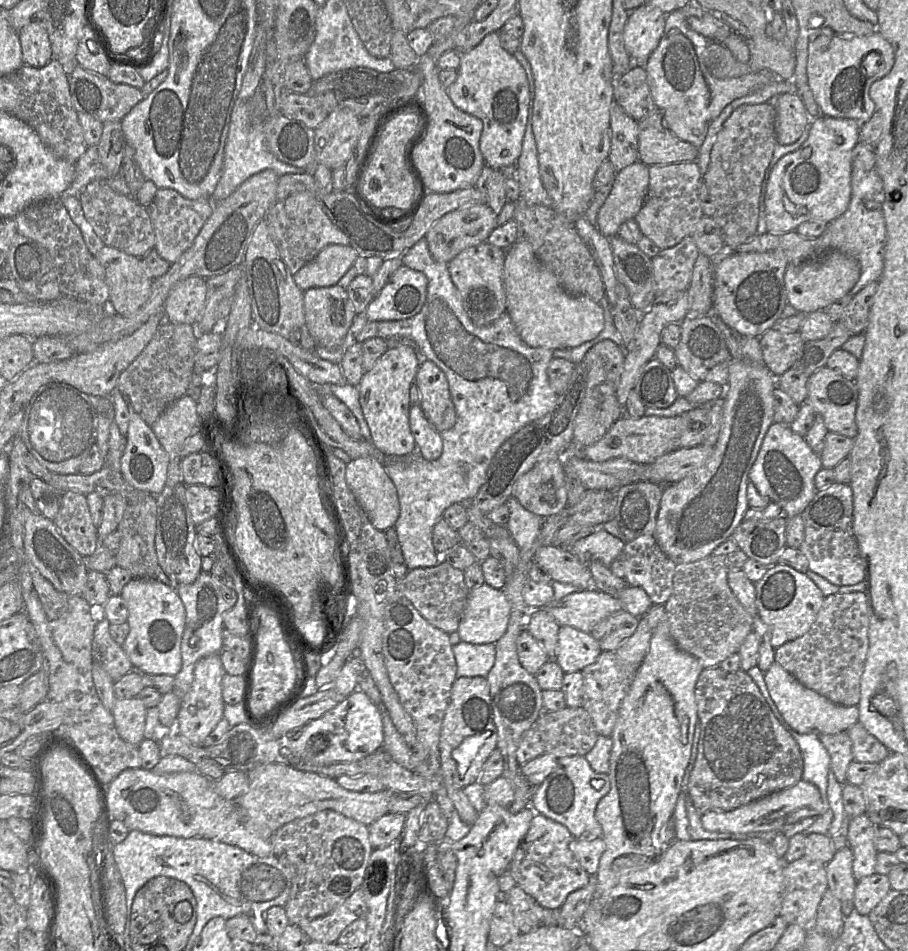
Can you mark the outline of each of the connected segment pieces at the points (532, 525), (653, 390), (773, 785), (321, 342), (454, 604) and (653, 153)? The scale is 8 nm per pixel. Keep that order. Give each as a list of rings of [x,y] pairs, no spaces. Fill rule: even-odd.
[[[514,496],[509,497],[505,504],[509,509],[506,528],[520,550],[534,549],[545,517],[527,511]]]
[[[655,358],[643,366],[633,391],[650,408],[667,408],[678,398],[671,370]]]
[[[719,666],[705,668],[695,685],[701,734],[688,793],[699,814],[731,811],[752,801],[796,785],[802,780],[804,761],[793,736],[774,716],[760,689],[746,671],[727,672]]]
[[[338,284],[303,291],[307,329],[317,347],[335,349],[342,345],[356,316],[346,289]]]
[[[447,562],[434,567],[409,570],[404,578],[397,579],[397,590],[434,627],[447,634],[457,631],[469,593],[463,571],[454,568]]]
[[[656,108],[650,115],[637,122],[639,160],[647,166],[696,161],[699,148],[675,136],[666,126],[663,112]]]

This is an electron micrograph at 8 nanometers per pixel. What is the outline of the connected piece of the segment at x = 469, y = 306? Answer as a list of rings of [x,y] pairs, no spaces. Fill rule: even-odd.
[[[484,241],[463,250],[448,262],[450,277],[461,295],[463,307],[477,326],[487,326],[506,313],[506,293],[503,283],[505,252],[506,250]]]

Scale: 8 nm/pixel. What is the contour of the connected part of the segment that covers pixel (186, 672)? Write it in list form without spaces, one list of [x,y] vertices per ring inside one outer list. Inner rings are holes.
[[[201,571],[195,582],[179,584],[177,589],[186,613],[185,626],[181,641],[182,667],[174,676],[174,691],[182,698],[190,689],[194,679],[194,668],[197,661],[203,657],[220,654],[222,646],[222,629],[224,599],[221,595],[218,582],[209,572]]]

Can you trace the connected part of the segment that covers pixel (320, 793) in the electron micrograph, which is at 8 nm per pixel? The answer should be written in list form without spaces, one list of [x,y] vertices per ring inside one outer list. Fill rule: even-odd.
[[[278,763],[258,765],[246,773],[249,781],[248,790],[235,802],[242,816],[242,824],[245,829],[252,835],[264,840],[269,840],[272,834],[283,825],[323,810],[333,810],[366,826],[389,813],[388,805],[392,793],[391,790],[373,793],[349,791],[342,788],[335,779],[308,771],[300,771]]]

